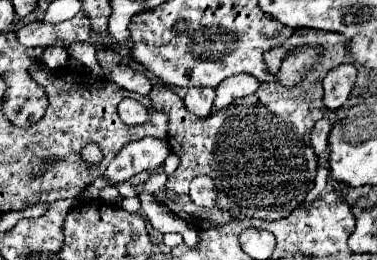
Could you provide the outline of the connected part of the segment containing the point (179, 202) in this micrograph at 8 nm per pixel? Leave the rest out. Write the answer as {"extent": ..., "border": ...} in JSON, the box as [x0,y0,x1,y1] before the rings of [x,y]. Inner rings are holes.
{"extent":[148,31,346,229],"border":[[[316,31],[316,43],[312,45],[320,47],[322,53],[300,83],[294,87],[284,87],[278,81],[260,83],[256,93],[208,117],[190,115],[182,99],[166,85],[152,87],[148,97],[156,111],[168,115],[166,139],[172,153],[180,157],[178,169],[168,175],[166,187],[156,193],[158,203],[200,229],[222,227],[232,219],[278,221],[302,205],[304,197],[314,187],[318,171],[318,157],[310,145],[310,133],[312,125],[324,115],[322,79],[330,69],[342,65],[346,37],[334,31]],[[198,175],[214,177],[218,201],[212,209],[196,207],[188,195],[188,183]],[[166,191],[174,191],[178,197],[168,201]]]}

